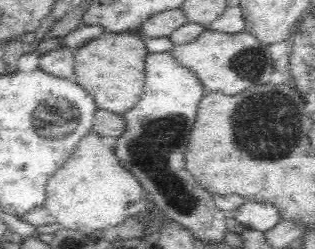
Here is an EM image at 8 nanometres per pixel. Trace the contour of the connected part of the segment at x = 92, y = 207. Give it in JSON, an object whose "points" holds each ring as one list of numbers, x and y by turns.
{"points":[[89,129,75,144,69,158,61,164,46,183,47,204,37,212,17,216,35,226,59,222,62,227,97,231,124,221,129,215,141,213,137,206,147,196,141,180,127,168,115,149,116,141]]}

